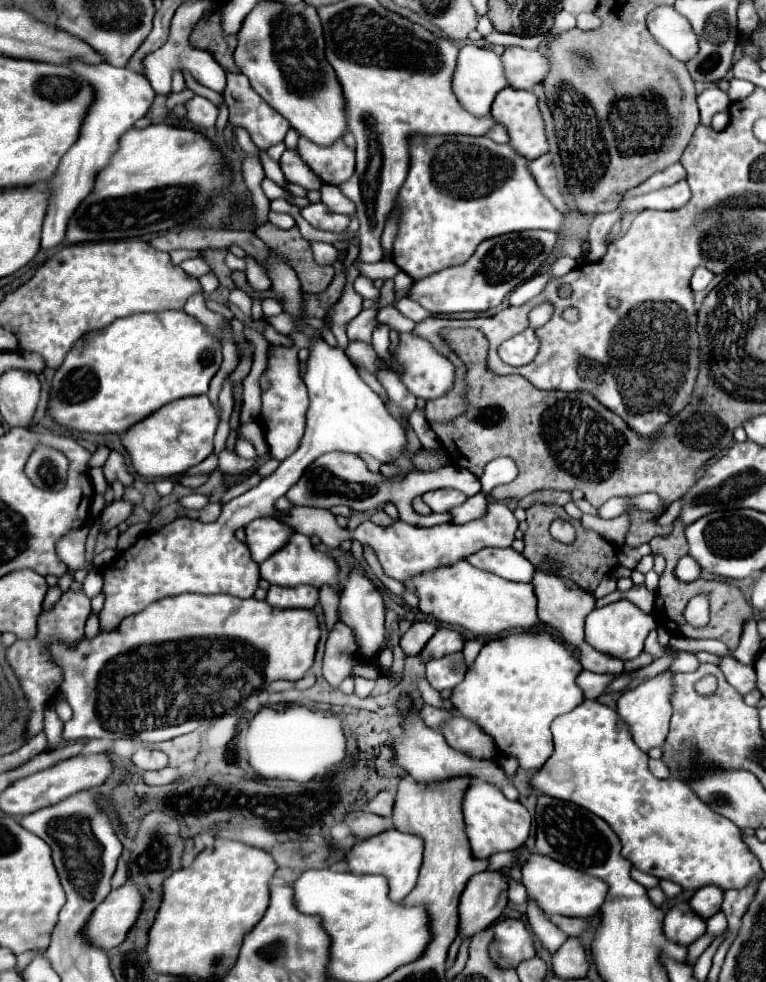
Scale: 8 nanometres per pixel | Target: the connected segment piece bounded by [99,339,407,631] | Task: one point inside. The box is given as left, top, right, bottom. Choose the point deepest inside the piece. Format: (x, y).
(185, 556)

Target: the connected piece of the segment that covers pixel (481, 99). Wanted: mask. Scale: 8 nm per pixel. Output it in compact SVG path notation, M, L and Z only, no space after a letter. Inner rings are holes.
M473 43L461 47L453 89L455 89L455 95L459 97L459 103L469 113L475 113L477 117L485 117L491 109L495 95L505 87L509 87L509 81L505 77L505 69L503 69L503 61L499 53L495 53L491 47L477 47Z

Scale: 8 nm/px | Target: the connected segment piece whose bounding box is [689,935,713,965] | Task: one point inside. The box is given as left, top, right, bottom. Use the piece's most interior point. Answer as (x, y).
(702, 943)

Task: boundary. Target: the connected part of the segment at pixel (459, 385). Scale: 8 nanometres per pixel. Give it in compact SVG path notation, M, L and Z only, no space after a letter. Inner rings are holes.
M445 355L453 365L455 365L455 381L453 387L447 395L439 397L439 399L431 399L427 401L425 407L425 415L429 421L445 421L451 417L457 417L463 411L463 397L461 397L461 389L463 389L463 375L465 375L465 367L463 363L457 359L457 355Z

